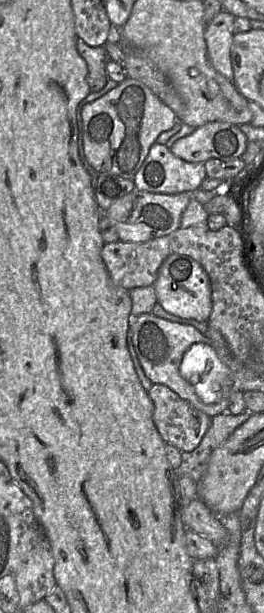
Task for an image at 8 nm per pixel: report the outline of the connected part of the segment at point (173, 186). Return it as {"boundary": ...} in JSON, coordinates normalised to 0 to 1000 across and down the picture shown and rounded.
{"boundary":[[[583,233],[504,295],[511,310],[674,316],[754,308],[780,289],[773,266],[697,263],[625,237]]]}

